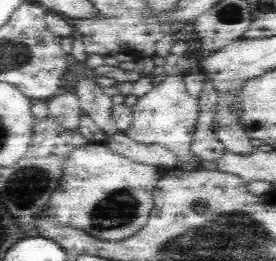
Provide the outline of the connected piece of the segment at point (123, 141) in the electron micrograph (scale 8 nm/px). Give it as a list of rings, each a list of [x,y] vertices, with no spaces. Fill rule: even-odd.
[[[122,132],[114,134],[110,140],[104,142],[104,146],[112,152],[112,154],[118,154],[118,156],[124,156],[132,162],[138,162],[138,164],[146,164],[146,166],[154,166],[158,170],[172,170],[176,166],[176,158],[170,150],[162,148],[162,146],[148,146],[148,144],[136,144],[132,142],[128,136],[124,136]]]

